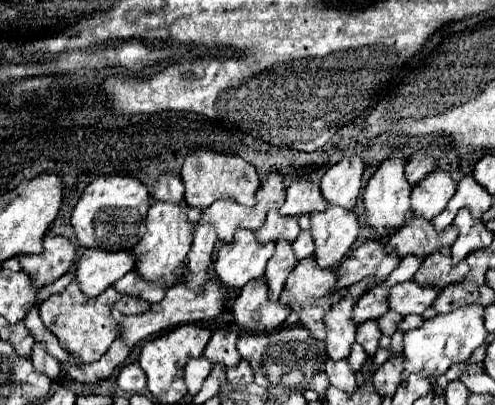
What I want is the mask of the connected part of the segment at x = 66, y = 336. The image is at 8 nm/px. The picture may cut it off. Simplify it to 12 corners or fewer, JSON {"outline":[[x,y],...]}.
{"outline":[[77,282],[39,306],[61,348],[83,364],[119,338],[115,314],[151,302],[109,286],[89,298]]}

